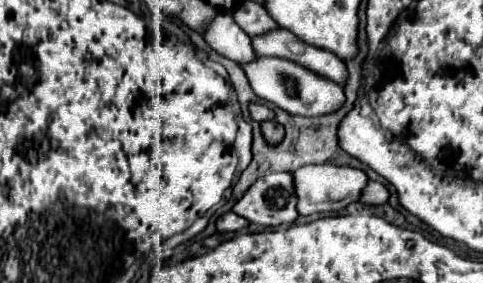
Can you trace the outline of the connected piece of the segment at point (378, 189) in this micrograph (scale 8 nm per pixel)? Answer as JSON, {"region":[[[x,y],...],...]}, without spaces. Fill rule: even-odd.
{"region":[[[369,181],[369,185],[365,187],[363,195],[361,195],[361,203],[365,205],[383,205],[389,201],[389,191],[375,181]]]}

